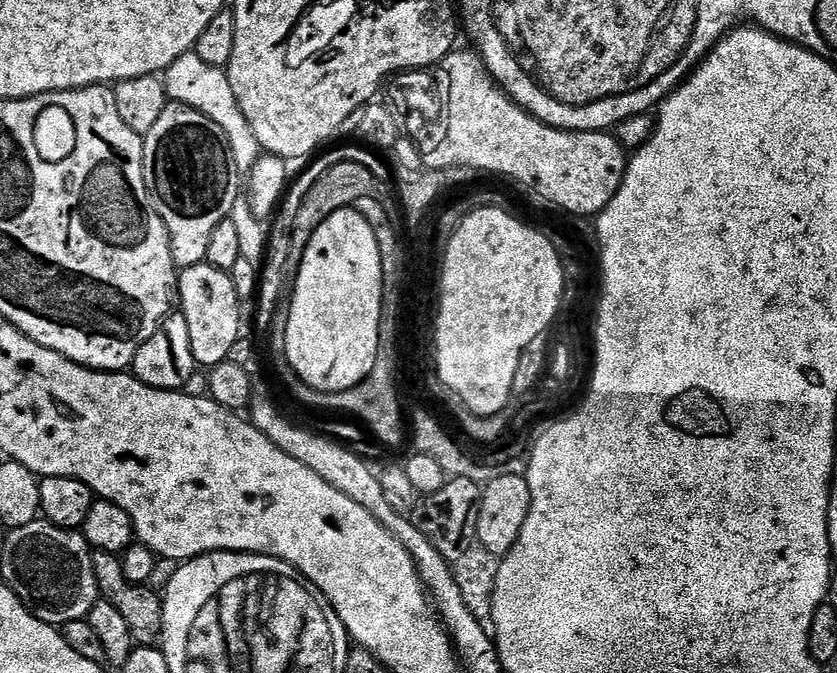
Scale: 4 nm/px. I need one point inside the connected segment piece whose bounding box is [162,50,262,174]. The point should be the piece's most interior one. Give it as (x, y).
(189, 81)

